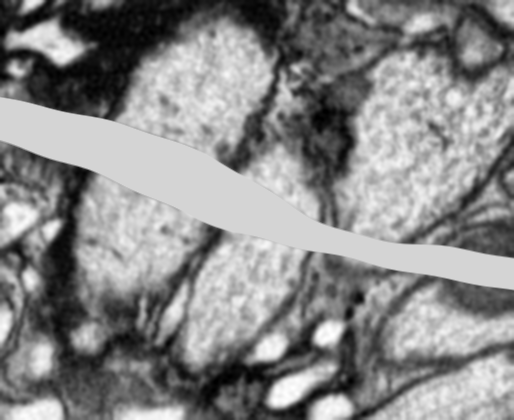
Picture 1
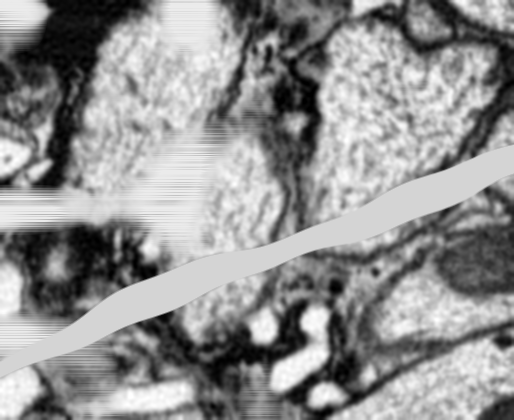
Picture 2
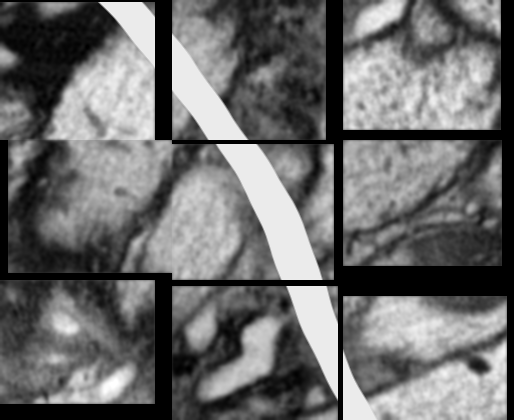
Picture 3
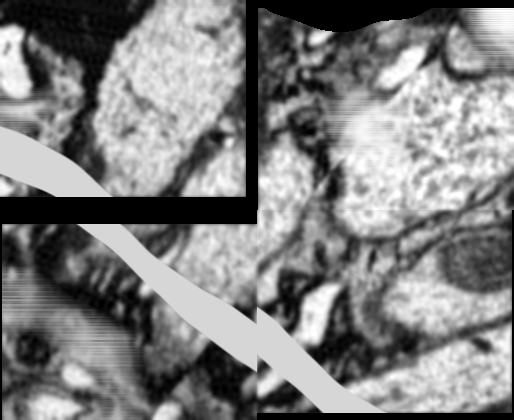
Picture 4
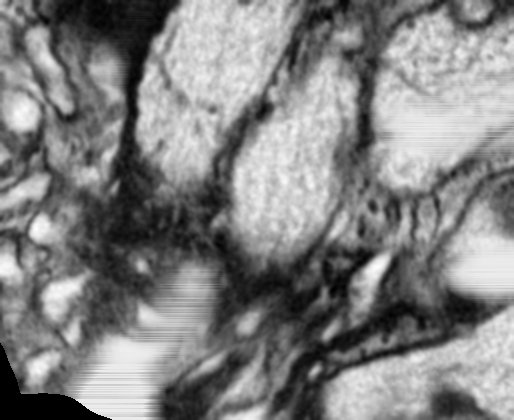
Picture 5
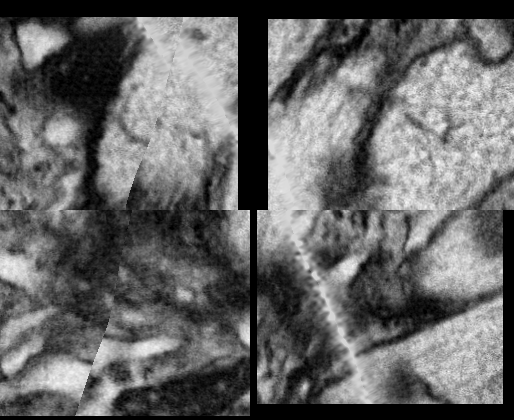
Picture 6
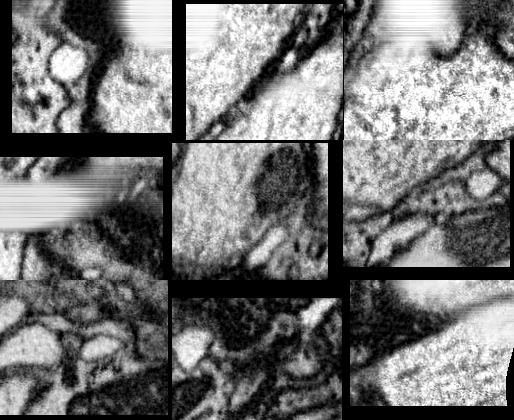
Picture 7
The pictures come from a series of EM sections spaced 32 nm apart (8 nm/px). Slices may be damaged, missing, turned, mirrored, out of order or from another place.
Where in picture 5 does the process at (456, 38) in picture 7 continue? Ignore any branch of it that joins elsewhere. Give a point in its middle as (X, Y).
(471, 6)

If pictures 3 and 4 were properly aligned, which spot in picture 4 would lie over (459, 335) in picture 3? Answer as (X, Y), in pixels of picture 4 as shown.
(467, 317)

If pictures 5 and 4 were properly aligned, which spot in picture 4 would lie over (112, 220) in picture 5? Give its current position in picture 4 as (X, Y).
(44, 267)

